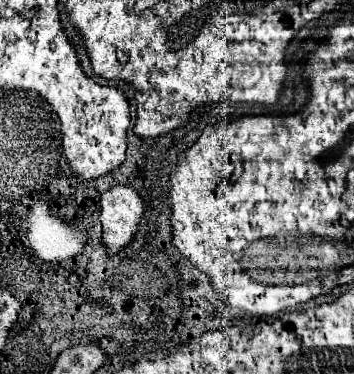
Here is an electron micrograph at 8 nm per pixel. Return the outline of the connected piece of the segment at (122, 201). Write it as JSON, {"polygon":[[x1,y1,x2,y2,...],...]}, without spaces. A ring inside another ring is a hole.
{"polygon":[[112,186,110,190,106,190,100,196,100,206,102,206,100,222,102,222,102,230,104,230,102,244,108,254,118,254,118,252,126,250,128,244,134,240,134,234,138,232,140,220,146,212,146,202,132,186]]}

